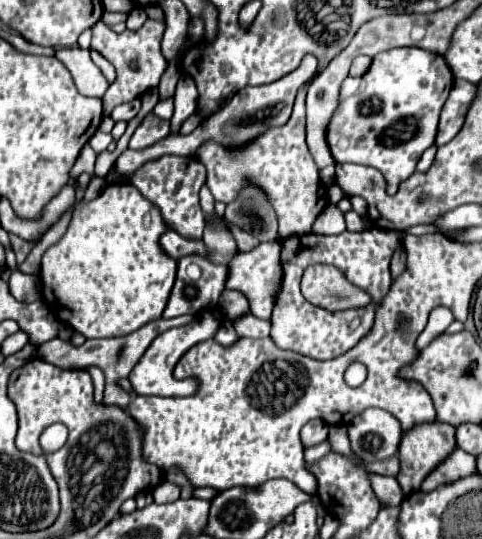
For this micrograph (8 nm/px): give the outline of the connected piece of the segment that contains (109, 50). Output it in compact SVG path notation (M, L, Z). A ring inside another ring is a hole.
M151 18L139 30L135 30L135 32L125 30L121 34L115 34L103 22L97 22L93 26L91 50L95 50L101 56L105 56L115 66L115 70L117 70L117 80L103 94L105 114L111 114L111 108L115 108L115 106L119 106L123 102L131 102L131 100L139 98L141 94L145 94L147 90L159 86L159 80L161 80L163 72L167 70L167 60L161 52L163 35L160 35L159 32L163 32L163 22L157 22L157 20L151 20ZM133 60L139 64L137 70L129 68L129 62L133 62Z

